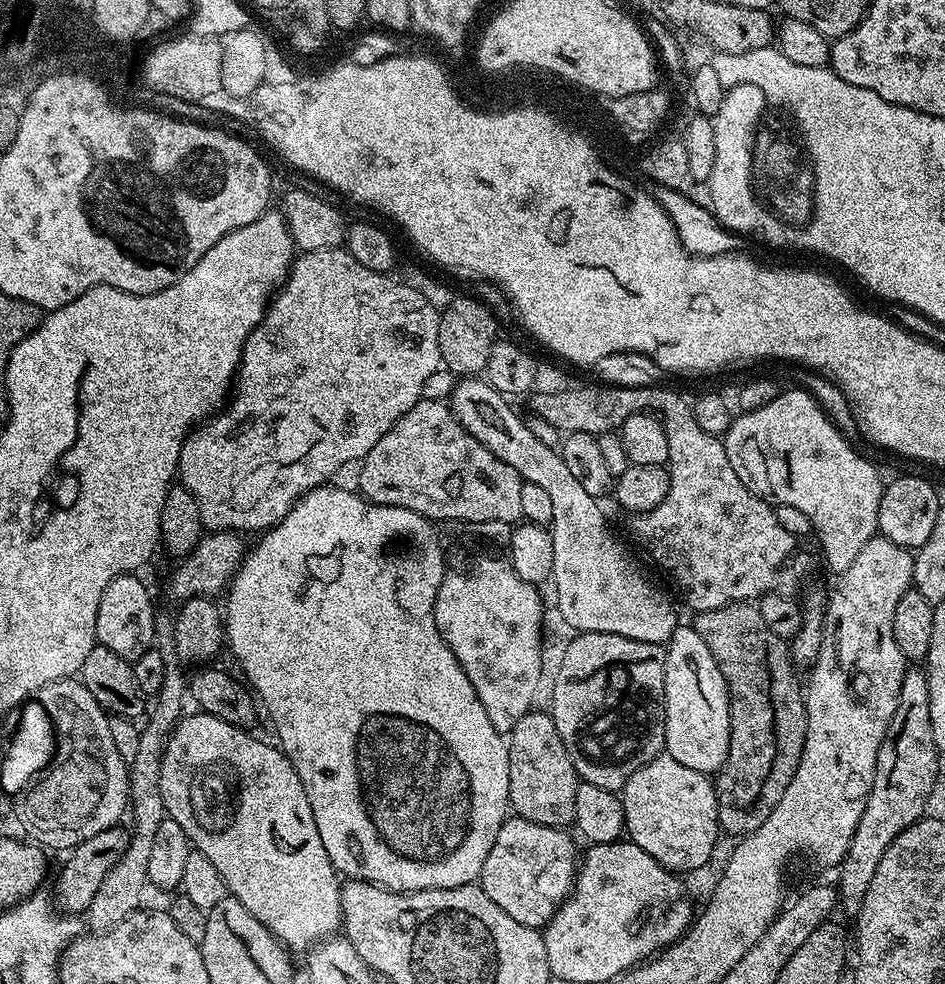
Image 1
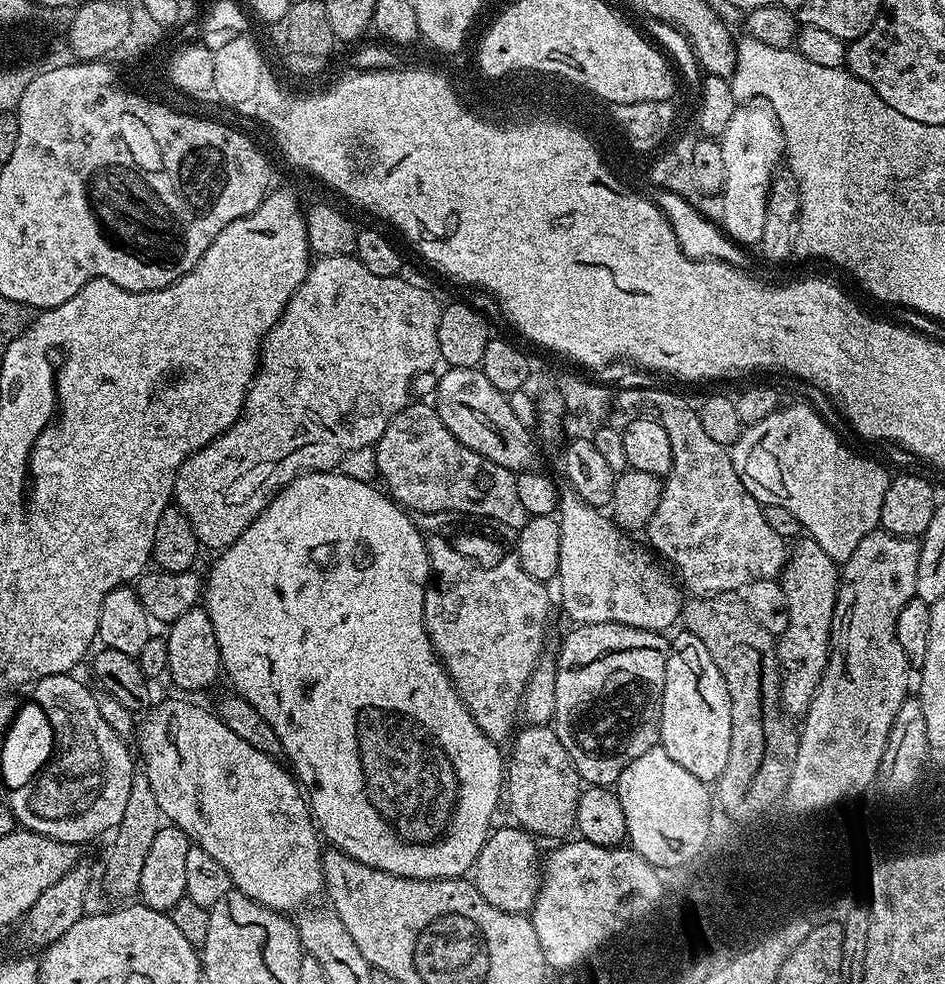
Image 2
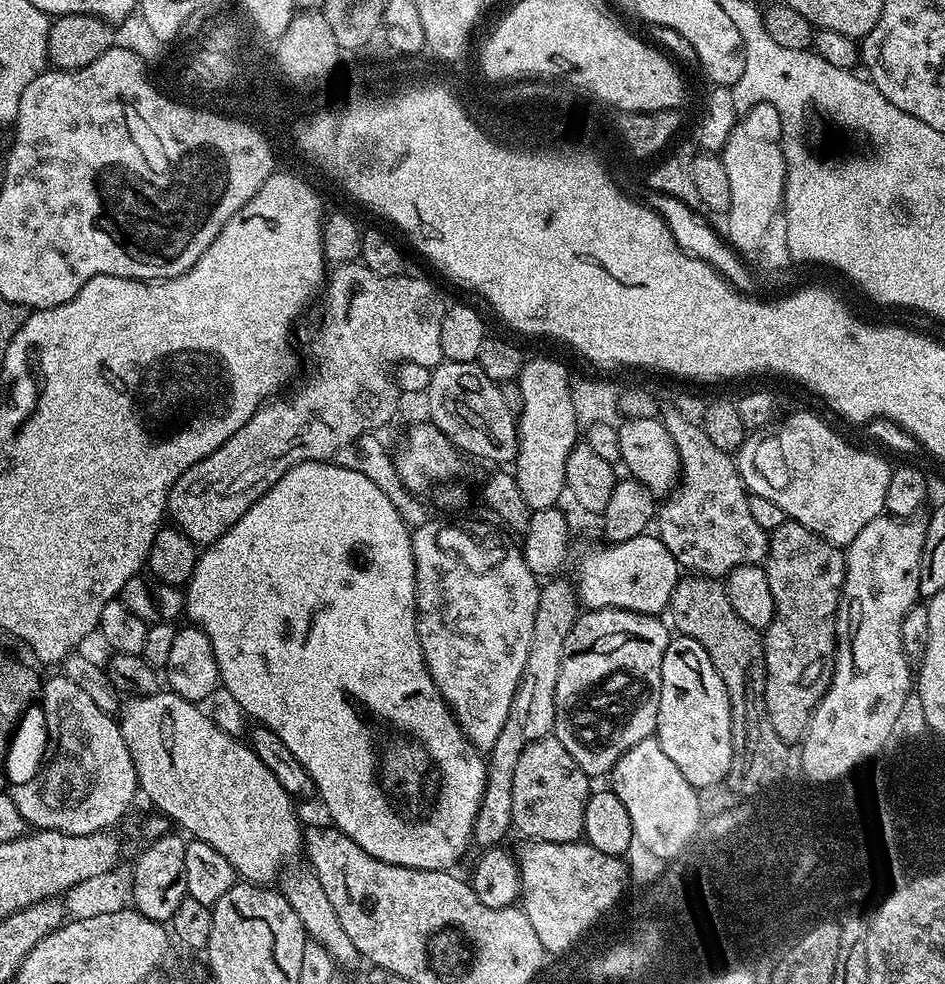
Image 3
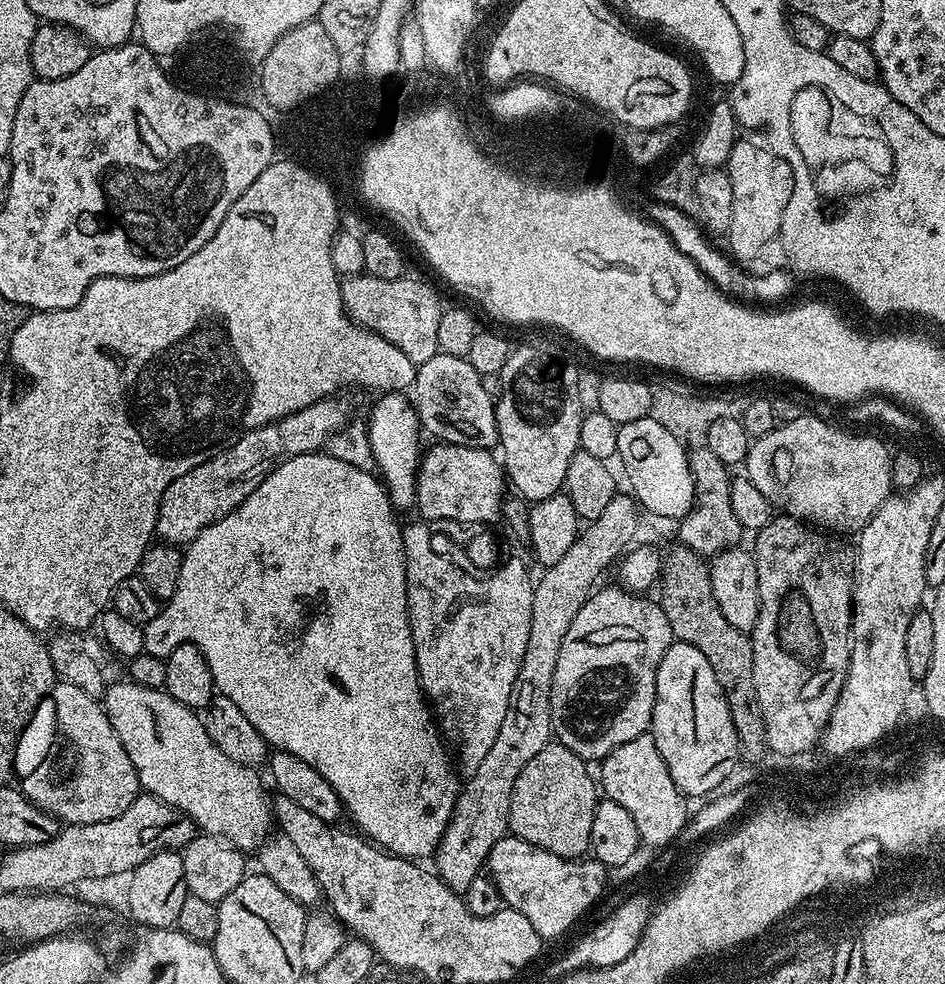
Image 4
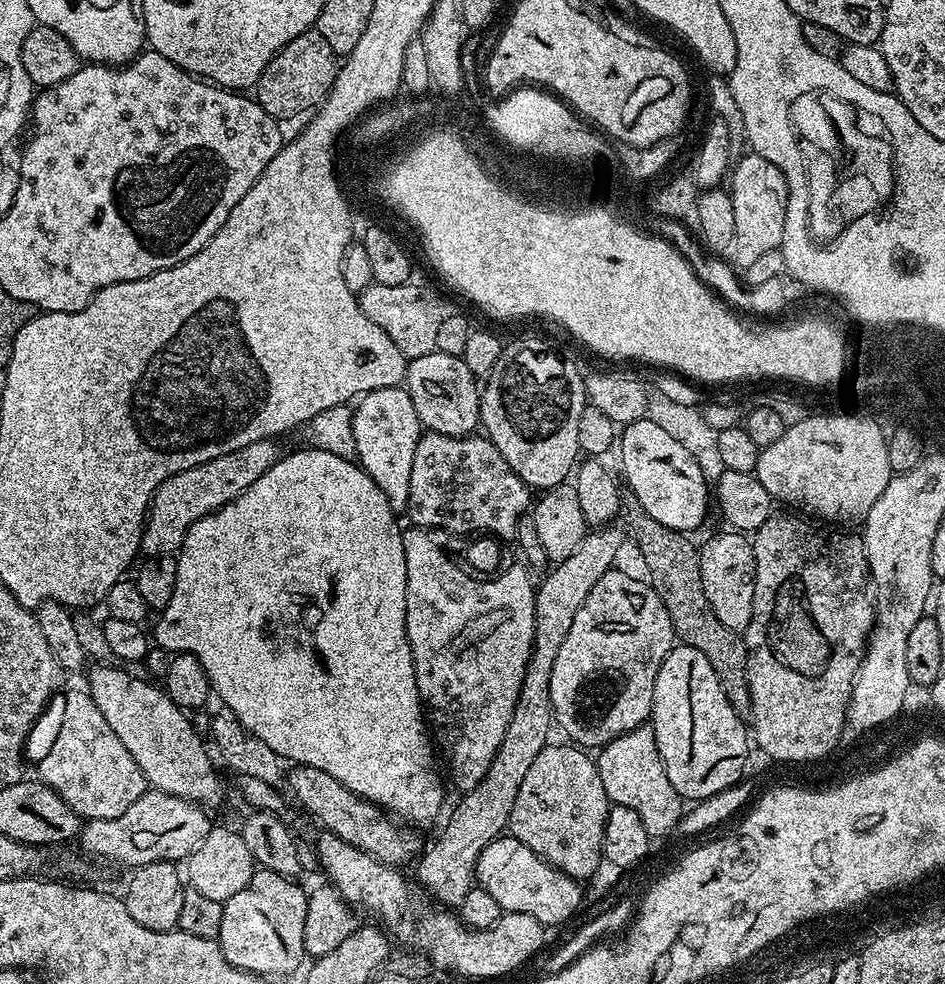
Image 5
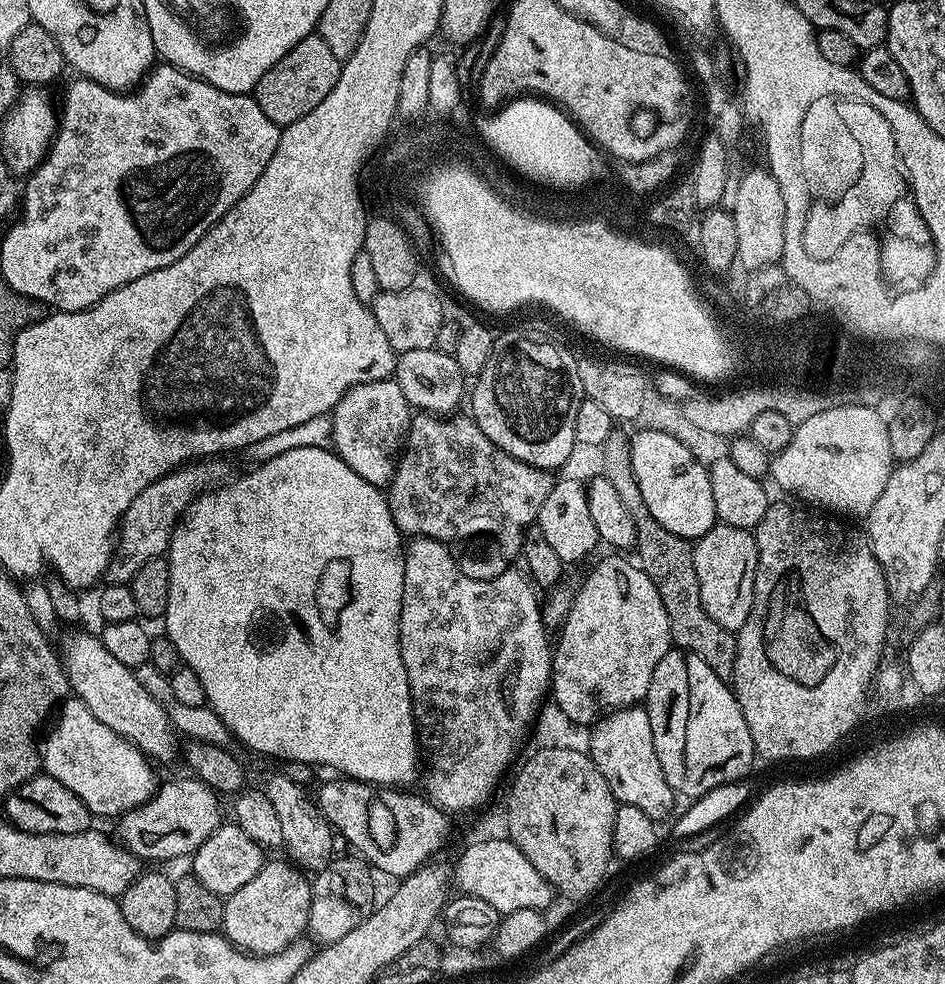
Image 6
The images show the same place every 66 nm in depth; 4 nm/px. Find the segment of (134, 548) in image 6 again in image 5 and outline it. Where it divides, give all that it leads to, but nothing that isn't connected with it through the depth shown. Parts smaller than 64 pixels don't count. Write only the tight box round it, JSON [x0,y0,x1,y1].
[139,439,282,557]

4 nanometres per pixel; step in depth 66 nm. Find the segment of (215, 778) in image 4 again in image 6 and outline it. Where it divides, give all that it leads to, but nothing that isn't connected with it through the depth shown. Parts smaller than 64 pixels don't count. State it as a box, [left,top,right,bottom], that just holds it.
[62,630,178,761]

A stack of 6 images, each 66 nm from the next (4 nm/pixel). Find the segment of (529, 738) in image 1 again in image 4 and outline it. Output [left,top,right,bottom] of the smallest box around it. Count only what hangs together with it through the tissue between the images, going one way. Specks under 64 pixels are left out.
[508,742,598,860]

